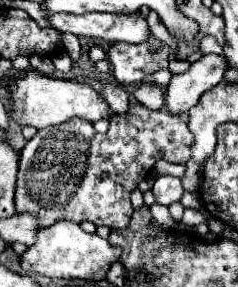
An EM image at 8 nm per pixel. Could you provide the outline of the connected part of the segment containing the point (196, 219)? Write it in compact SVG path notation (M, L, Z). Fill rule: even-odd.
M186 209L184 211L184 217L182 217L184 225L200 225L204 221L206 221L206 217L200 211L196 211L196 209Z

